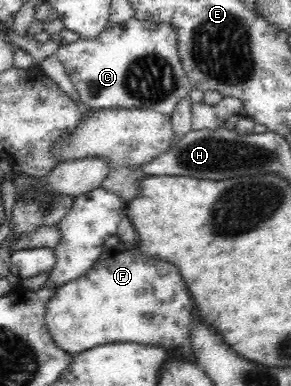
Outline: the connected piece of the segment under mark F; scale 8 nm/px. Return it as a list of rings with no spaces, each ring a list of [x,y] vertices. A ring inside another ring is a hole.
[[[139,241],[121,243],[119,242],[114,248],[103,251],[103,254],[96,260],[96,263],[82,276],[79,276],[76,280],[71,280],[66,284],[63,284],[52,297],[52,300],[47,304],[47,311],[45,312],[45,318],[48,332],[55,343],[63,348],[64,351],[78,354],[98,345],[110,344],[110,343],[123,343],[131,342],[136,344],[145,345],[160,345],[164,348],[170,349],[176,347],[188,337],[188,330],[191,326],[191,320],[193,319],[194,304],[192,302],[192,295],[188,291],[186,281],[184,277],[180,275],[180,270],[170,261],[163,260],[158,257],[148,257],[142,249],[139,247]]]

